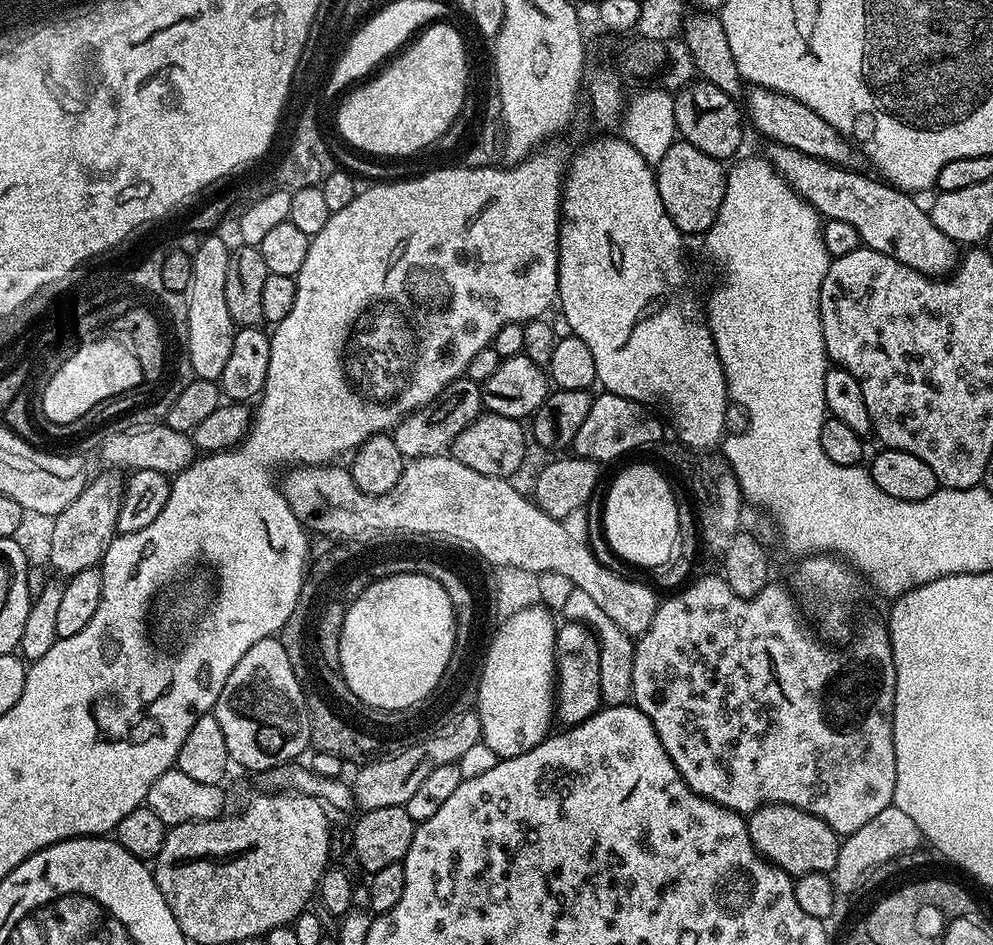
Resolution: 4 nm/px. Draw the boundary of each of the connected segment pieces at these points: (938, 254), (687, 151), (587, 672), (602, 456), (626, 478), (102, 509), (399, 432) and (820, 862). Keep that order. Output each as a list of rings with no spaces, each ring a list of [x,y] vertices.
[[[769,143],[767,147],[768,160],[772,163],[769,165],[783,178],[789,189],[820,213],[824,220],[837,220],[854,226],[863,247],[878,250],[918,270],[923,276],[943,278],[956,267],[962,255],[961,249],[955,240],[934,226],[925,205],[923,208],[912,197],[915,195],[903,188],[894,188],[891,183],[875,175],[863,176],[860,170],[829,164],[790,146]]]
[[[677,142],[663,149],[660,162],[655,165],[658,194],[662,194],[662,206],[674,222],[676,229],[685,237],[691,238],[707,233],[708,227],[718,218],[722,198],[726,194],[728,172],[721,161],[710,158],[697,146]]]
[[[564,622],[556,629],[554,716],[561,725],[581,724],[600,711],[599,641],[585,624]]]
[[[601,391],[599,395],[593,399],[590,414],[586,414],[582,426],[578,429],[578,434],[572,439],[570,448],[575,455],[584,460],[597,462],[616,460],[619,456],[642,447],[643,444],[658,443],[659,445],[665,439],[663,438],[665,425],[655,411],[649,410],[637,400],[622,398],[613,392]]]
[[[632,464],[613,478],[604,500],[604,536],[622,559],[640,568],[656,570],[671,561],[680,539],[678,497],[658,469]]]
[[[103,471],[93,480],[91,477],[85,483],[82,494],[78,494],[78,498],[74,498],[74,502],[70,502],[70,506],[51,521],[48,560],[52,563],[51,571],[61,572],[61,577],[67,578],[87,568],[97,567],[103,561],[113,536],[117,535],[116,522],[126,480],[119,471]]]
[[[461,378],[450,382],[435,402],[426,408],[418,408],[411,412],[392,429],[390,435],[394,446],[398,446],[405,461],[447,453],[454,438],[458,438],[458,434],[462,434],[462,430],[466,430],[470,422],[474,422],[482,415],[480,384],[468,379]]]
[[[764,804],[750,813],[747,822],[750,842],[756,851],[775,868],[782,869],[793,878],[815,872],[831,873],[838,861],[841,837],[826,826],[822,818],[806,810],[798,810],[789,804]]]

